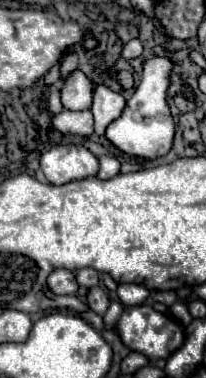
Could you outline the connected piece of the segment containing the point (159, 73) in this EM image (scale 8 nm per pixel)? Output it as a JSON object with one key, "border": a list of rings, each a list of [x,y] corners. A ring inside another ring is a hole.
{"border":[[[153,57],[143,65],[143,79],[131,99],[127,101],[121,117],[117,117],[105,131],[105,137],[123,153],[153,159],[163,157],[173,147],[175,123],[167,105],[167,87],[169,87],[169,69],[171,61],[167,57]]]}

